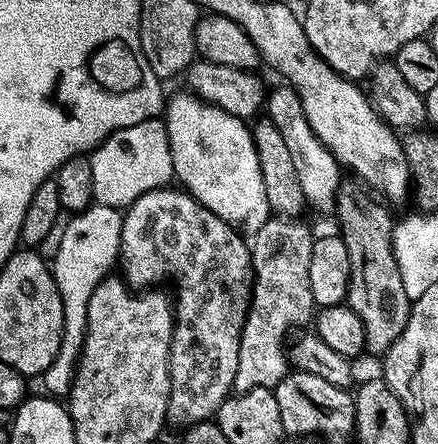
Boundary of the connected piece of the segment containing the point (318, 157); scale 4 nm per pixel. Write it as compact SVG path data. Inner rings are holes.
M290 86L270 89L265 100L266 115L281 130L281 138L285 138L285 146L289 146L289 154L293 154L293 166L297 166L297 174L301 174L301 190L305 190L308 205L319 212L334 213L335 196L339 193L341 183L341 165L334 154L321 143L317 134L309 126L305 118L305 110L301 106L301 98Z

